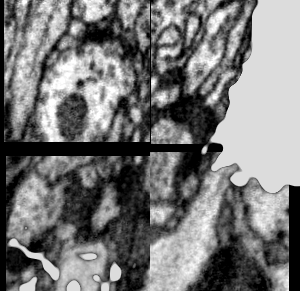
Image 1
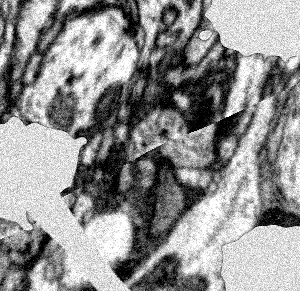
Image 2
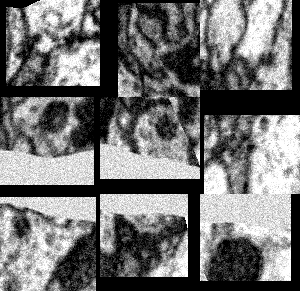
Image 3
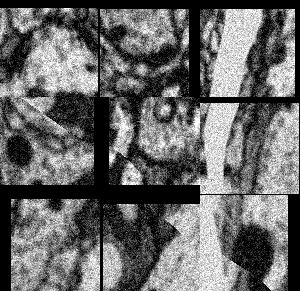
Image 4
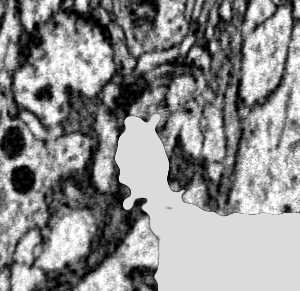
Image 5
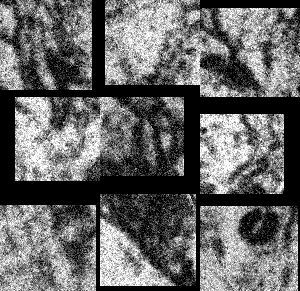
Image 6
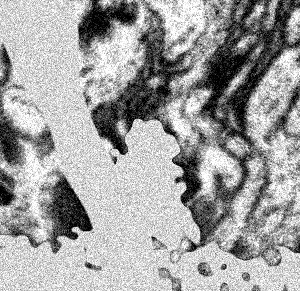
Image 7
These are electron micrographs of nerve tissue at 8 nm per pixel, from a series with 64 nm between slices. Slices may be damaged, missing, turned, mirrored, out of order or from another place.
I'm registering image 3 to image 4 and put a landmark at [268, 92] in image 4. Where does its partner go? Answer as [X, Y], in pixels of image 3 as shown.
[239, 66]

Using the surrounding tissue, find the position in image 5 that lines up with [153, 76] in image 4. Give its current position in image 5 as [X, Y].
[161, 67]

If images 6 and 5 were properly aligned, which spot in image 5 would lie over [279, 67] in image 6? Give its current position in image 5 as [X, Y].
[8, 18]

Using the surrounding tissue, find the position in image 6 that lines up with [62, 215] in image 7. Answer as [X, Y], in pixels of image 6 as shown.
[181, 214]

